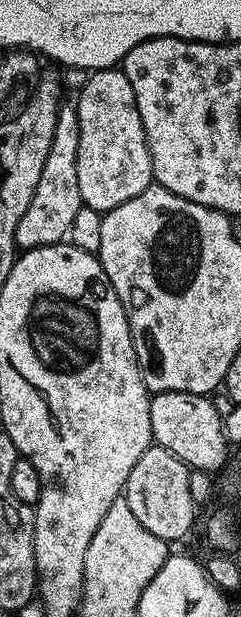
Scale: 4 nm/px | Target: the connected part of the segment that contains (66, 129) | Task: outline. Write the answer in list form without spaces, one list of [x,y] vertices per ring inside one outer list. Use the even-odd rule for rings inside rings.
[[[72,104],[63,105],[60,109],[58,124],[54,132],[54,144],[50,148],[50,156],[46,156],[46,168],[42,168],[42,180],[38,180],[38,188],[34,192],[34,200],[30,200],[30,208],[26,208],[26,216],[18,220],[16,229],[16,245],[21,251],[39,250],[41,246],[54,246],[63,243],[69,237],[74,216],[78,216],[80,193],[78,192],[78,168],[76,152],[78,150],[78,116]]]

